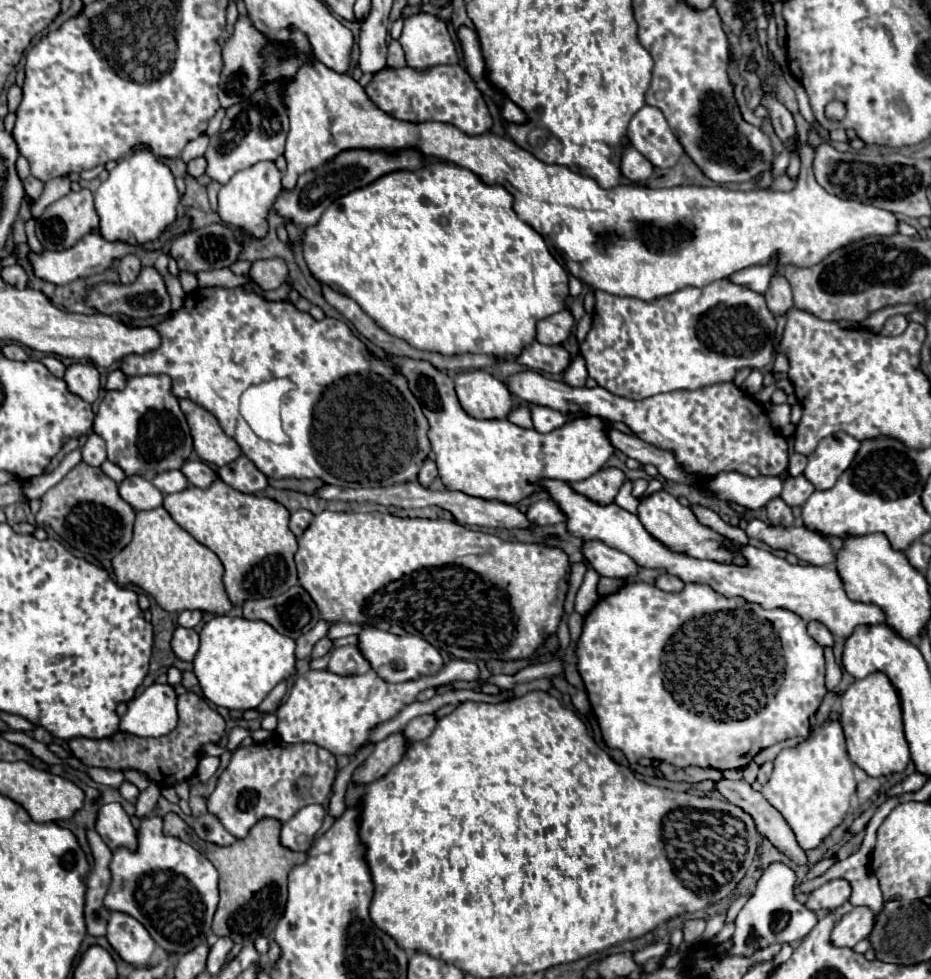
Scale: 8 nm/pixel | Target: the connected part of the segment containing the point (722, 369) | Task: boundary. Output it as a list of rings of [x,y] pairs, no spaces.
[[[720,279],[720,281],[714,281],[714,283],[706,285],[706,287],[702,287],[702,289],[686,287],[682,291],[676,291],[672,295],[666,295],[666,297],[660,297],[660,299],[654,299],[654,301],[648,301],[648,303],[640,301],[636,297],[616,297],[616,295],[604,293],[604,291],[596,291],[596,309],[594,309],[592,329],[590,329],[588,337],[586,337],[586,341],[582,343],[580,353],[586,359],[588,375],[592,379],[596,379],[600,387],[604,387],[606,391],[610,391],[614,395],[626,397],[626,399],[646,399],[646,397],[652,397],[656,393],[666,393],[666,391],[676,391],[676,389],[700,389],[700,387],[714,385],[714,383],[728,383],[728,381],[734,381],[734,375],[742,367],[762,369],[762,367],[766,367],[768,363],[774,361],[774,355],[776,355],[774,339],[776,339],[776,317],[768,309],[764,295],[756,293],[752,289],[744,289],[744,285],[736,285],[736,283],[728,281],[728,279]]]

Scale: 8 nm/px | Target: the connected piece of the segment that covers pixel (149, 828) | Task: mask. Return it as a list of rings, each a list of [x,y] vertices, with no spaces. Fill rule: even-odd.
[[[162,817],[142,819],[134,851],[128,847],[114,849],[110,873],[112,881],[104,897],[108,911],[128,913],[138,919],[168,953],[184,955],[202,943],[202,923],[204,933],[208,933],[218,905],[218,873],[200,851],[164,835]]]

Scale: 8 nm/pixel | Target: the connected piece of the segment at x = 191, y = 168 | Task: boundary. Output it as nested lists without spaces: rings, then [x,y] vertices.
[[[198,157],[198,159],[192,159],[190,163],[188,163],[188,173],[192,175],[192,177],[202,177],[204,173],[206,173],[206,161],[204,161],[204,157]]]

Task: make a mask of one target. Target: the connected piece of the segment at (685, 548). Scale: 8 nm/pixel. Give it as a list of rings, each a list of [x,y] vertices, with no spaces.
[[[658,491],[648,499],[640,499],[638,519],[652,537],[656,537],[666,549],[672,549],[674,553],[688,553],[690,557],[720,561],[724,565],[748,565],[748,561],[744,561],[744,555],[736,551],[730,539],[702,525],[690,507],[682,507],[678,499],[666,491]]]

